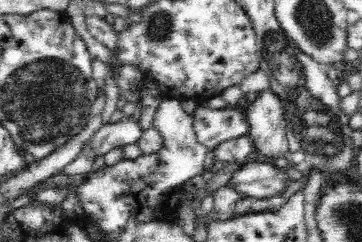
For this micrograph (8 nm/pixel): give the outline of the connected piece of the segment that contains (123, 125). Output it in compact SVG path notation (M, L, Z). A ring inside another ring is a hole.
M124 116L117 123L102 125L98 131L88 144L94 158L112 149L138 143L144 132L138 120L131 116Z

